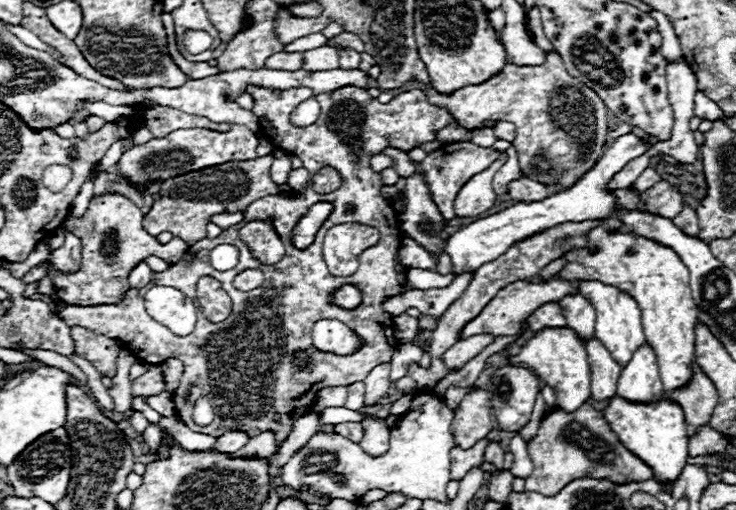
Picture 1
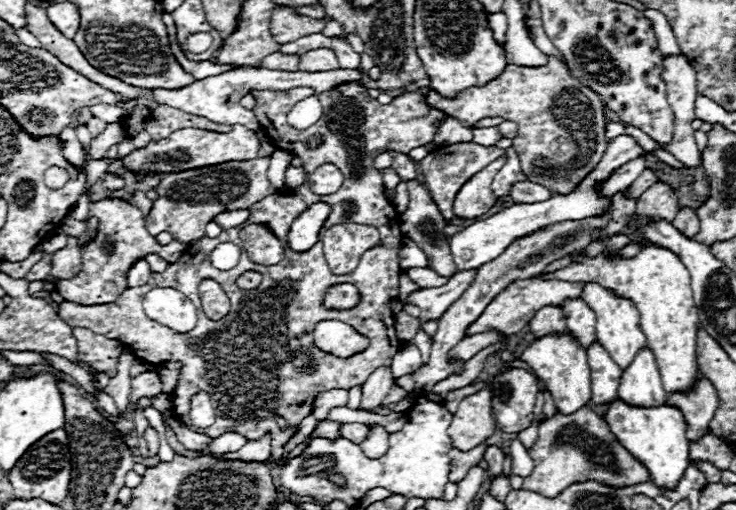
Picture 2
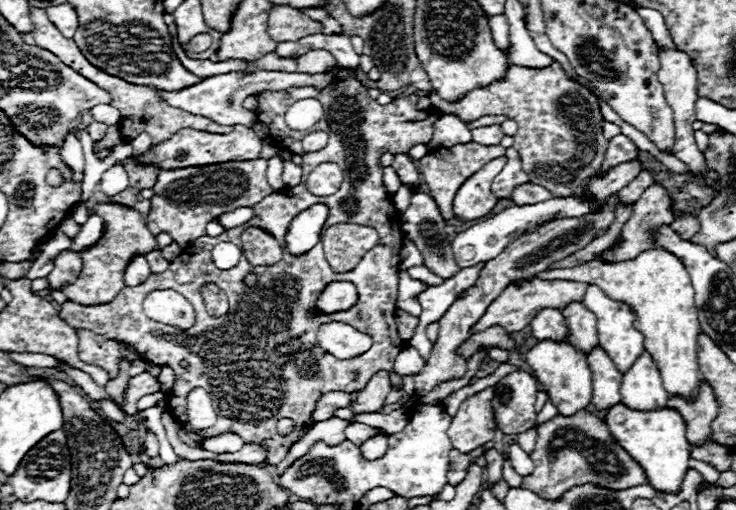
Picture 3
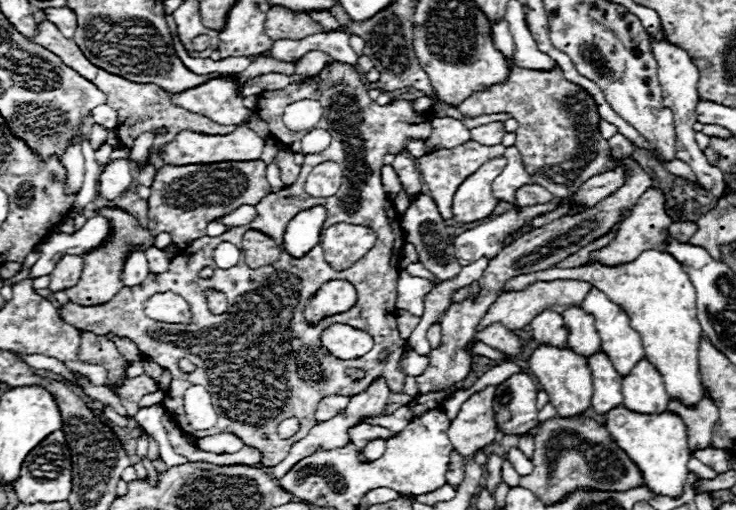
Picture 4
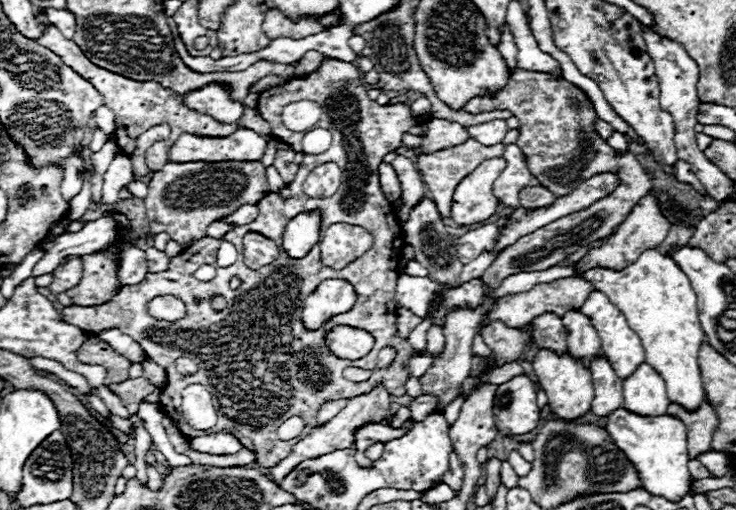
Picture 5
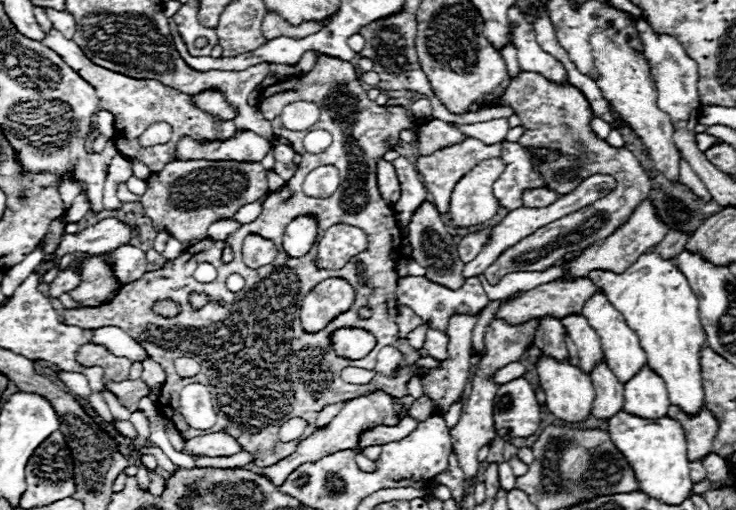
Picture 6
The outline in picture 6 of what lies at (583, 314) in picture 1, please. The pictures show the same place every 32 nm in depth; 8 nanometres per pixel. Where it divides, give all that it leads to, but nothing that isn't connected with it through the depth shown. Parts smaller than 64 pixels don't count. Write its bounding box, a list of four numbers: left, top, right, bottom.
[562,314,604,374]

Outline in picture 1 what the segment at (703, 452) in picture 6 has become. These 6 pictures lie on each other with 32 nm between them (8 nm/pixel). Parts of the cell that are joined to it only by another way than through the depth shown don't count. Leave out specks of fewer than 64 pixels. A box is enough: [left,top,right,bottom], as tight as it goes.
[670,364,718,438]

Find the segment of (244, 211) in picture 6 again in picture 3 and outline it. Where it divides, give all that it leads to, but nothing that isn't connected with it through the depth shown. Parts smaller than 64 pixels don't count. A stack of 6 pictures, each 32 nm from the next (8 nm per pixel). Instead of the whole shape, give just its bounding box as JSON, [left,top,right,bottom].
[218,206,254,228]

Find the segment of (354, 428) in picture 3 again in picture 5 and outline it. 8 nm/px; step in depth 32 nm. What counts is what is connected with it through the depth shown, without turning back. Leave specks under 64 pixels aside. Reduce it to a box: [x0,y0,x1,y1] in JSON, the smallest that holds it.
[355,420,414,467]

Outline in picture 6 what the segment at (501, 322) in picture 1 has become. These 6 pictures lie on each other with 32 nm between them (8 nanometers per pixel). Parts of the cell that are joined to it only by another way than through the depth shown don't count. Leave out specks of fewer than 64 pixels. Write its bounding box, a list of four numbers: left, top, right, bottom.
[496,280,602,324]

